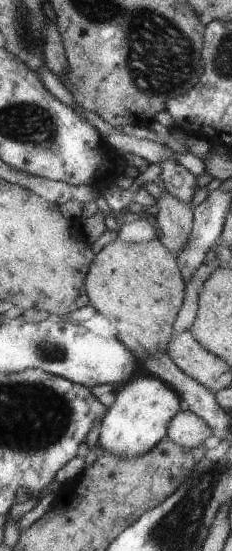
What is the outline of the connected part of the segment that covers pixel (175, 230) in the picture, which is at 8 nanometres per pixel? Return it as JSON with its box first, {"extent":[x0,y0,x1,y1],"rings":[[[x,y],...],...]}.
{"extent":[156,187,193,261],"rings":[[[164,187],[158,205],[156,220],[160,230],[159,241],[167,251],[171,251],[171,255],[177,261],[177,255],[187,245],[193,229],[193,209],[191,205],[181,203],[180,199],[169,195]]]}

